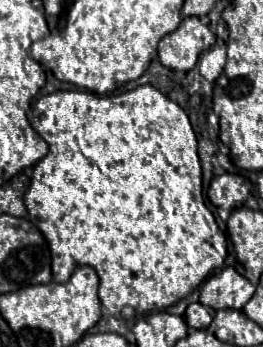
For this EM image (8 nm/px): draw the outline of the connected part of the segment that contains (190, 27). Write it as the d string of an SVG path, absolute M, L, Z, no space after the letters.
M184 18L174 32L160 40L158 56L166 68L188 72L196 66L200 54L214 42L216 36L200 18Z

